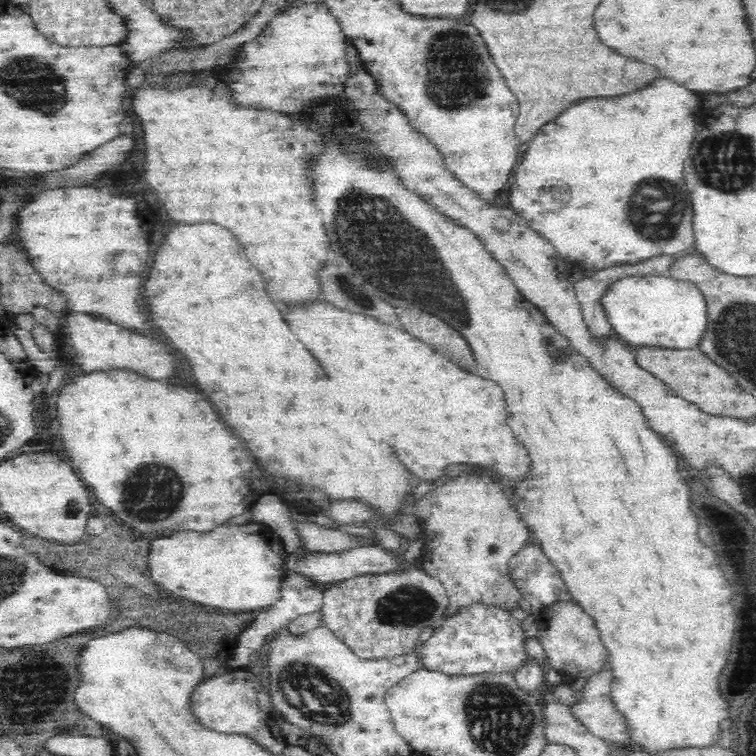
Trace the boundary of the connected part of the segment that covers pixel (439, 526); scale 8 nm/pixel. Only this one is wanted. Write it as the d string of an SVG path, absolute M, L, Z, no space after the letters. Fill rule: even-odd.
M456 476L454 480L446 482L440 488L434 488L426 492L416 504L414 500L410 507L411 512L416 512L416 516L422 518L422 526L425 551L417 560L419 568L428 574L437 578L442 586L447 590L449 596L449 606L444 612L446 617L455 615L458 611L466 610L474 604L483 604L484 606L501 608L504 611L511 612L518 606L522 600L521 592L511 581L508 569L508 560L512 559L514 553L520 550L520 547L531 539L528 534L528 528L524 520L520 520L518 512L510 508L508 498L504 496L504 490L500 484L494 484L490 476Z

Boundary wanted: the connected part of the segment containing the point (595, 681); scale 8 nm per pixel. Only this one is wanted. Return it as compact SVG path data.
M601 669L587 677L584 688L579 691L578 700L569 706L570 712L598 738L604 739L611 745L627 745L628 733L624 717L616 710L611 699L612 671Z

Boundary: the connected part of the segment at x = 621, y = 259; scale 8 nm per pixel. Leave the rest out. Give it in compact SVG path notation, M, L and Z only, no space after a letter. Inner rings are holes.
M658 76L642 90L624 96L586 98L570 106L556 122L548 122L540 128L524 160L516 168L514 184L510 188L513 210L556 248L561 259L577 264L577 268L583 271L592 270L595 273L610 266L636 264L654 256L678 256L693 251L692 204L682 172L684 160L688 158L696 136L696 119L702 108L696 98L698 96L694 92ZM560 178L568 180L576 192L576 200L566 200L562 208L558 202ZM546 196L550 200L554 198L552 206L542 202ZM596 218L600 218L600 226L606 226L606 232L604 228L592 228L596 226ZM572 220L576 222L574 228L570 228ZM596 234L602 238L606 234L608 242L592 242Z

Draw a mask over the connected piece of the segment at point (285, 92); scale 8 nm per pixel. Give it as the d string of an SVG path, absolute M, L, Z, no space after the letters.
M293 3L283 9L254 40L249 40L237 49L232 64L226 64L224 84L230 90L232 100L246 110L270 110L286 114L294 120L317 128L310 110L327 106L343 91L343 84L350 71L352 47L340 24L325 4Z

